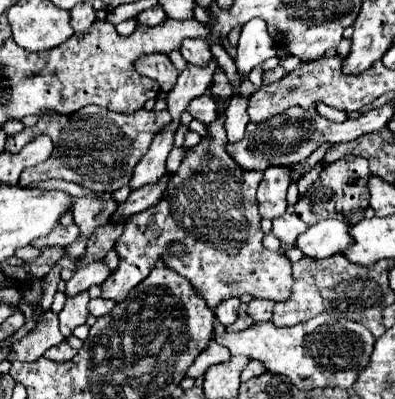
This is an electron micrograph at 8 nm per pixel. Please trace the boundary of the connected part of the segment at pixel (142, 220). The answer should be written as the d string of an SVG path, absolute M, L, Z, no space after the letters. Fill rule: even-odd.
M223 69L215 71L209 95L221 115L207 125L209 135L203 137L199 145L185 151L181 167L171 175L159 203L125 221L119 241L115 241L119 269L103 283L103 299L113 299L115 303L125 301L127 293L151 273L157 259L165 259L167 267L189 279L213 311L219 301L245 293L253 299L269 299L275 303L291 295L291 261L281 253L267 251L261 243L263 231L255 193L263 173L241 169L225 149L229 143L223 129L225 101L233 95L233 89ZM173 243L183 243L187 247L183 259L169 253L167 247Z

